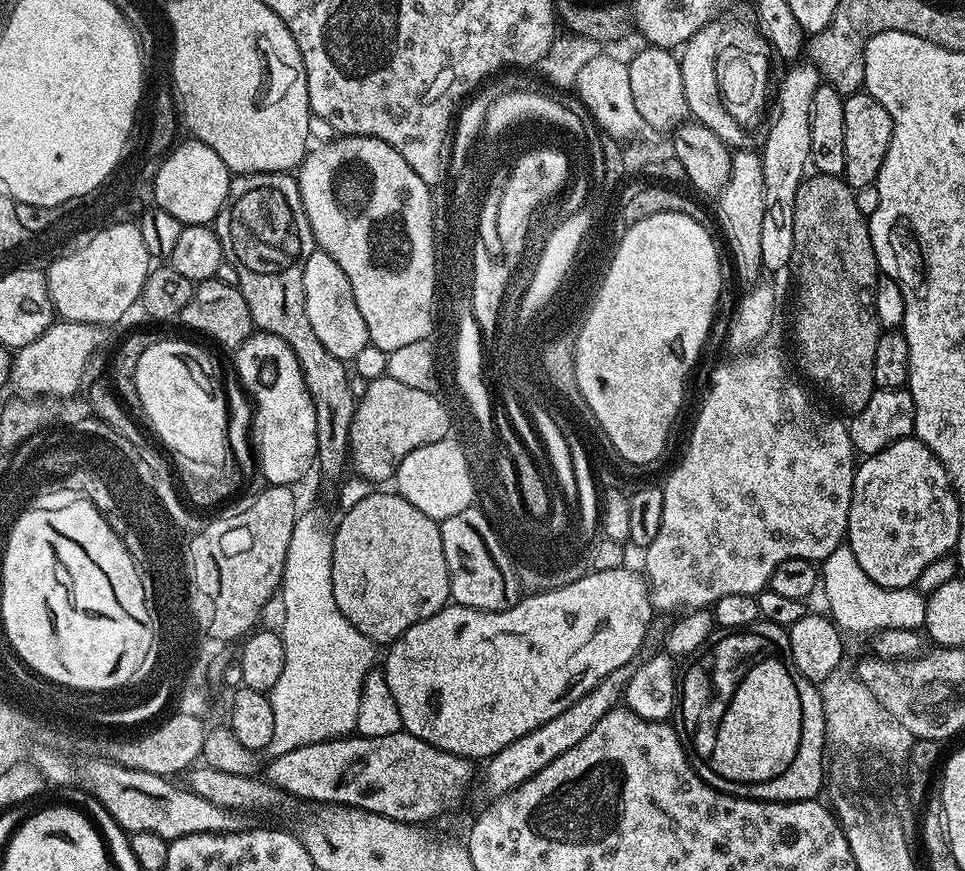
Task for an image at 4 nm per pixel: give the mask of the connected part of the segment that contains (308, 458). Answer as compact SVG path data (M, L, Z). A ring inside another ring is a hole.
M259 330L253 331L252 335L246 338L246 342L242 342L242 346L235 349L234 356L236 356L236 372L240 375L240 380L244 383L245 390L252 395L252 404L256 407L256 417L252 420L252 436L256 439L256 460L260 463L260 472L265 476L265 481L267 481L268 484L292 486L296 480L299 480L304 474L306 474L307 467L310 466L316 458L316 422L314 420L314 402L310 398L310 390L306 390L306 382L304 381L302 366L298 364L298 358L294 356L294 350L292 350L282 338L270 334L269 332L261 332Z

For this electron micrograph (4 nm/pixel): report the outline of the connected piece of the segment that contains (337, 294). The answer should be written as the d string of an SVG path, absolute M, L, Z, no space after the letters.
M316 249L307 259L303 270L303 294L306 298L307 318L310 319L314 334L321 339L322 346L339 360L355 361L356 356L369 347L369 331L366 330L365 319L354 301L349 278L326 251Z

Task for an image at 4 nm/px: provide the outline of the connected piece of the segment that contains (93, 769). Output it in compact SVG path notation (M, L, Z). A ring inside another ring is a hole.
M107 758L88 760L79 765L79 779L83 787L124 828L124 831L158 834L169 842L183 836L195 837L200 832L227 834L245 831L246 818L244 812L235 812L226 806L214 806L214 802L206 802L206 798L198 798L198 794L189 792L187 787L175 788L171 779L158 774L146 774L142 770L127 768L115 764Z

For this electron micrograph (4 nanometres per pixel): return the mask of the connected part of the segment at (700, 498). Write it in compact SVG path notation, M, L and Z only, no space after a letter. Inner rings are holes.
M761 343L759 346L743 353L733 355L733 360L720 364L712 372L712 385L700 404L700 413L696 416L696 425L692 428L692 437L688 440L688 449L680 460L680 465L662 484L662 527L658 529L658 538L643 549L643 575L648 581L648 595L652 598L653 609L660 612L676 612L683 614L689 610L708 608L718 602L718 598L726 598L726 594L746 594L756 596L768 588L770 578L782 562L790 558L802 558L813 562L822 562L834 550L845 543L848 535L848 519L850 518L850 498L852 497L852 474L854 471L854 449L848 433L848 424L838 417L823 412L808 397L808 392L788 373L788 364L784 361L784 352L776 344Z

